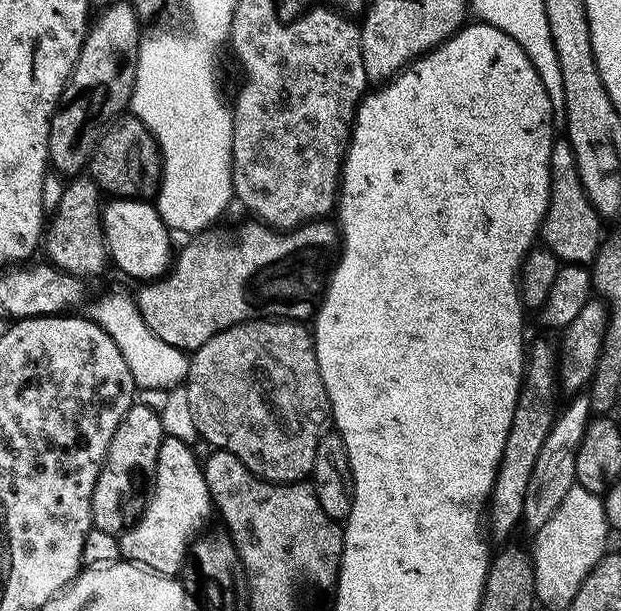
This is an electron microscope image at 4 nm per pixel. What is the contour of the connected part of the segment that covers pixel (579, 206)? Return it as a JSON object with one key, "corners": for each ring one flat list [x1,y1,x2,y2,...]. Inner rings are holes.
{"corners":[[557,139,553,142,549,160,549,180,549,209,545,212,545,219,541,223,540,240,544,248,557,256,558,262,588,266,603,240,603,232,601,233,603,219,590,203,589,196,585,194,573,158,573,149,569,146,568,140]]}

